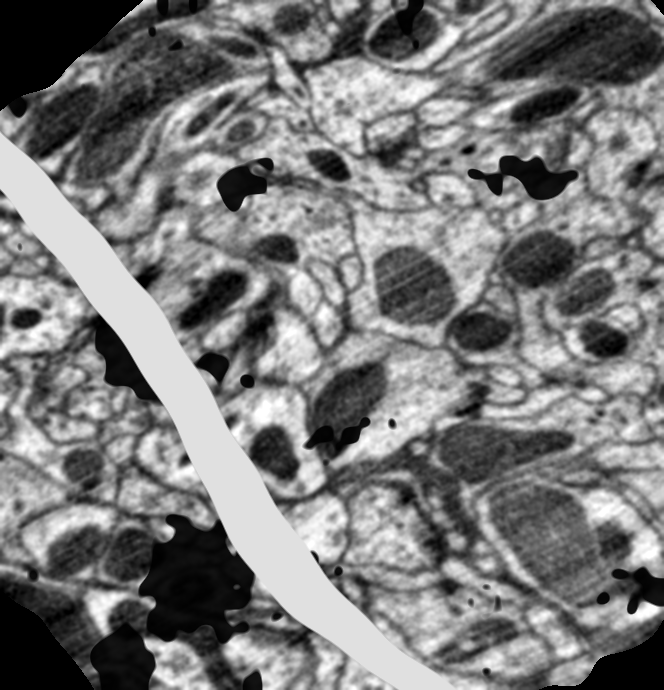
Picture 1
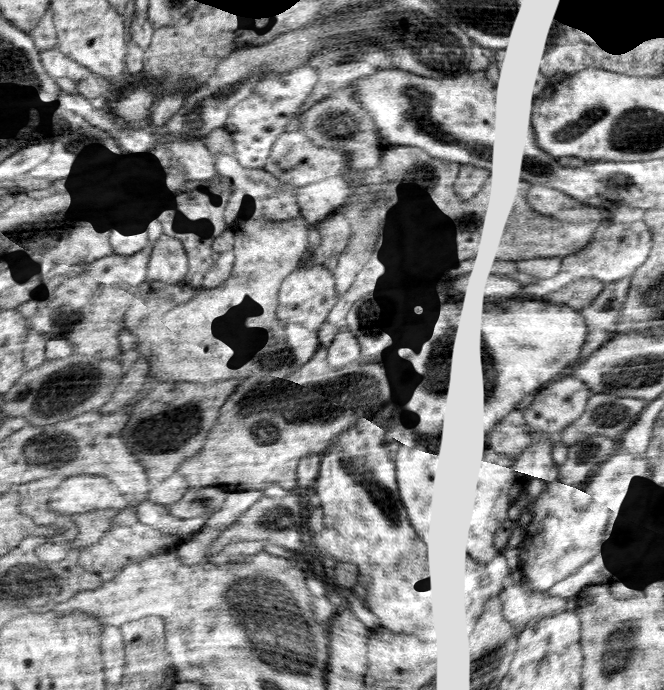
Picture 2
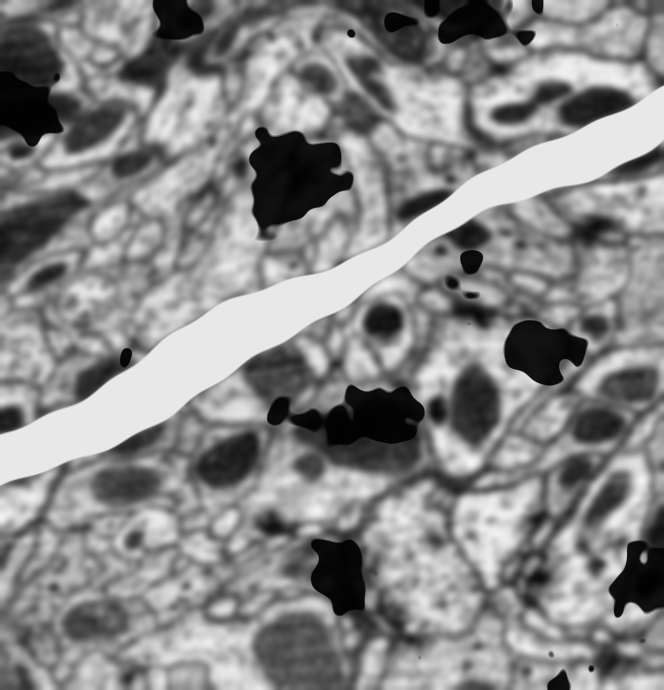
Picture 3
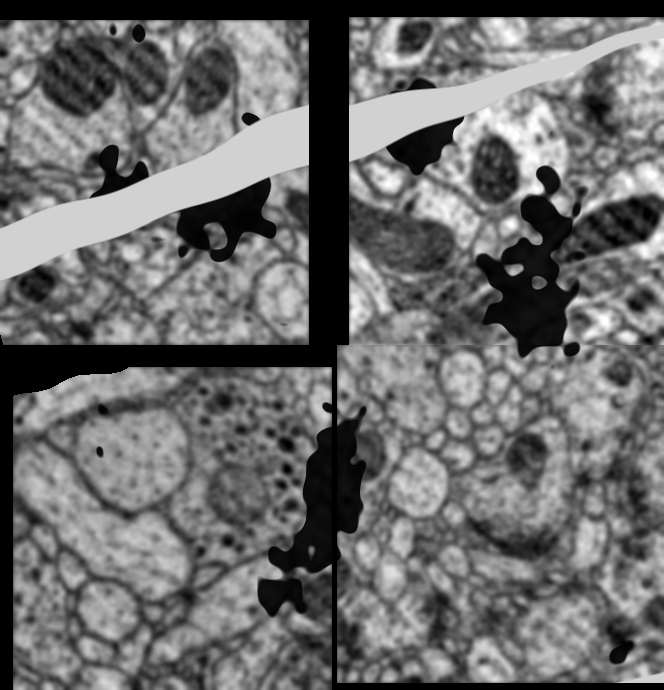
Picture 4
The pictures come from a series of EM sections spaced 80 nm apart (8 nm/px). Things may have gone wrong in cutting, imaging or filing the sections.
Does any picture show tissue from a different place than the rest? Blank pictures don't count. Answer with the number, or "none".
4

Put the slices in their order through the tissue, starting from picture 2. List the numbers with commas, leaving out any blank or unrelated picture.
2, 3, 1

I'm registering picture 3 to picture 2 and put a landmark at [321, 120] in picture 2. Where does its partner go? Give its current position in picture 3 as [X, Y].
[314, 68]

